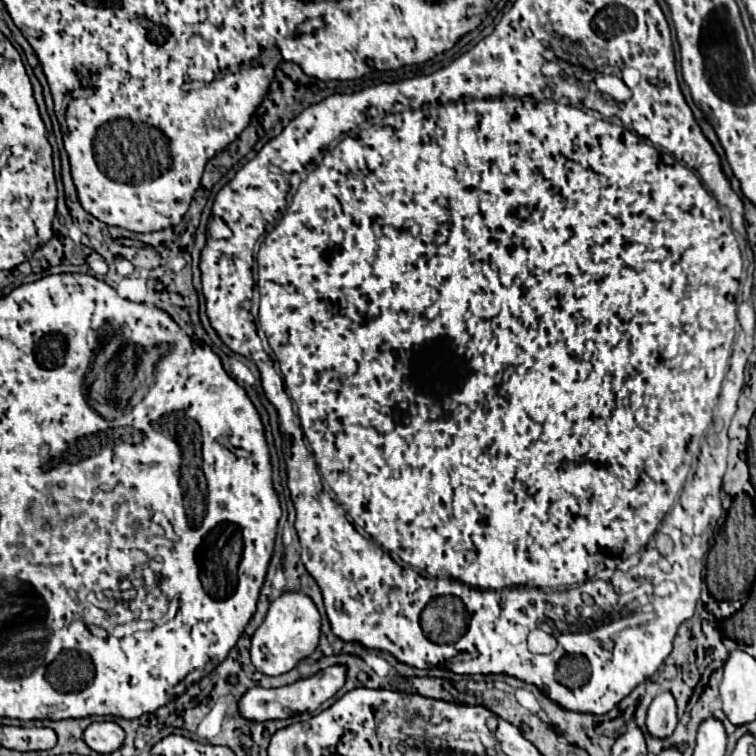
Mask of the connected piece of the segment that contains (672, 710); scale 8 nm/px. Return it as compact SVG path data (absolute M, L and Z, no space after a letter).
M670 692L658 694L650 708L648 708L648 718L646 718L648 732L656 738L666 738L674 732L676 726L676 702Z

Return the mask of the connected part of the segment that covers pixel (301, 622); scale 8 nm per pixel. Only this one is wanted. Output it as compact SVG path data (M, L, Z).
M286 590L282 596L278 596L264 618L264 622L258 626L258 630L252 636L252 646L250 646L250 656L252 664L256 670L268 676L278 676L288 670L292 670L302 658L310 656L320 638L320 612L316 604L312 602L310 596L296 592L296 590Z

